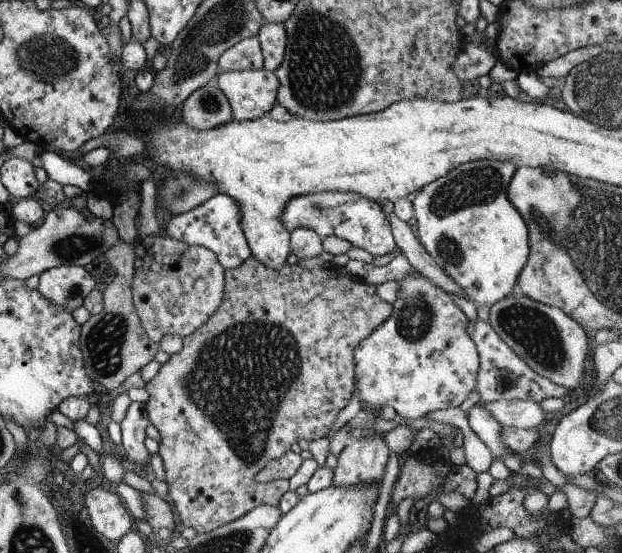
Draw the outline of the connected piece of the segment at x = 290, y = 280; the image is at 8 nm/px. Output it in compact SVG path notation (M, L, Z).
M253 257L246 258L237 268L232 268L232 270L223 270L223 288L222 288L222 300L220 300L220 304L218 304L218 308L210 314L210 318L202 324L199 328L196 328L192 334L186 336L182 339L182 348L180 348L180 352L176 352L176 354L170 355L168 361L162 366L158 368L158 374L156 376L152 376L150 380L148 380L143 388L148 394L148 400L143 403L144 414L146 414L146 420L148 420L149 424L151 424L159 434L159 442L158 442L158 456L162 459L162 467L164 468L164 482L166 486L168 486L168 502L172 502L171 510L173 511L173 515L176 518L176 522L179 527L191 527L196 533L208 533L209 531L215 530L224 524L228 524L238 518L241 518L244 514L247 514L250 510L257 508L261 505L268 506L277 506L282 495L286 493L289 489L290 481L287 480L274 480L273 483L258 483L254 480L254 474L256 472L260 472L266 464L278 460L279 457L282 457L284 453L286 453L290 449L290 445L296 443L299 440L304 439L306 442L310 443L313 440L317 440L323 438L328 430L330 430L330 426L334 422L334 418L336 415L346 404L348 404L348 400L350 400L350 396L353 390L354 384L354 372L353 372L353 351L354 348L358 347L358 344L361 343L368 334L371 334L374 331L374 328L378 328L388 316L390 316L390 303L386 303L382 301L378 296L376 296L376 292L374 292L374 285L366 284L366 282L362 282L362 280L358 280L358 278L354 278L354 276L348 275L345 273L339 273L338 270L334 266L327 266L322 268L316 268L316 270L305 270L300 268L297 265L290 264L282 264L280 268L266 268L264 264L260 264L258 260L255 260Z

